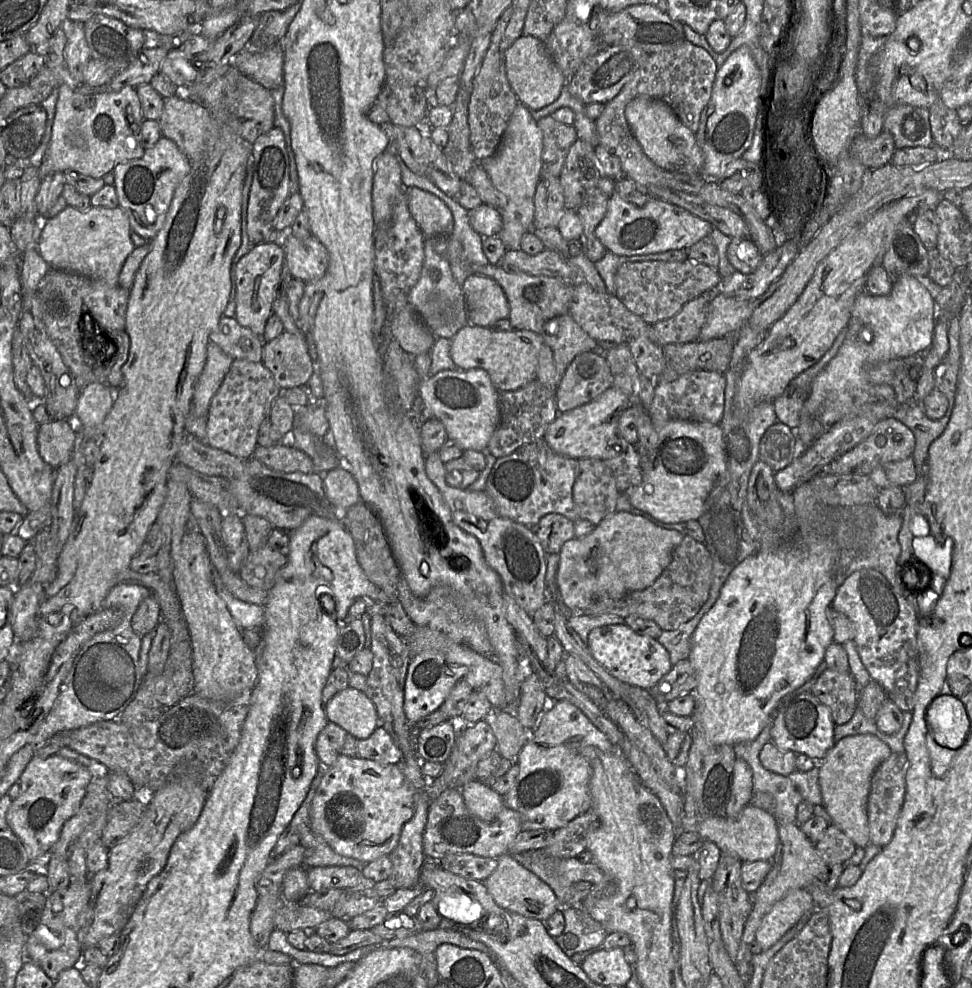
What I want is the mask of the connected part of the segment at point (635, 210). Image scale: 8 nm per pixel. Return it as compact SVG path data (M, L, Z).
M613 193L608 201L607 211L595 229L595 236L607 251L619 256L661 253L686 249L711 234L713 226L677 205L651 199L638 206L623 200Z

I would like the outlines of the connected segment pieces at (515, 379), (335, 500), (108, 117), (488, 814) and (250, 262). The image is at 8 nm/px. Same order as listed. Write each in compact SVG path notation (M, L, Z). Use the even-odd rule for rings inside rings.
M468 324L451 339L450 356L459 370L485 370L499 392L515 391L536 379L542 340L529 330L493 331Z
M336 468L323 475L324 490L330 503L345 513L361 501L356 480L347 468Z
M65 81L58 87L52 135L39 168L39 178L54 172L75 171L92 178L103 178L119 164L141 158L145 149L141 145L141 126L144 121L136 89L126 86L118 92L105 87L92 88L85 84L76 89ZM68 133L80 135L84 146L68 143Z
M477 780L466 783L461 791L469 811L483 821L493 821L506 807L503 796Z
M262 242L252 248L239 260L236 266L235 319L254 334L263 337L265 325L273 313L273 302L284 263L284 250L279 243Z

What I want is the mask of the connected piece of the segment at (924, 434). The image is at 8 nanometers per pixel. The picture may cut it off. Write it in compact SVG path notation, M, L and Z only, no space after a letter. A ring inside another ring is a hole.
M950 394L948 397L950 402L948 402L946 413L937 420L928 418L923 412L922 405L916 399L898 405L897 410L893 414L896 419L906 425L914 434L915 447L912 458L918 476L924 475L926 478L926 460L929 446L943 433L952 414L955 396Z

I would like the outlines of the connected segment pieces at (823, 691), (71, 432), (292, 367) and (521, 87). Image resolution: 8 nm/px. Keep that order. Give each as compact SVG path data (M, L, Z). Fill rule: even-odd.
M827 668L812 686L811 694L830 709L835 725L847 723L857 708L857 686L850 672Z
M74 418L71 421L54 420L38 426L37 444L40 456L54 469L58 469L72 459L76 441Z
M284 331L263 345L262 363L280 389L304 388L314 373L305 336Z
M519 37L505 53L508 82L518 101L529 110L540 110L555 102L565 84L565 77L553 61L545 44L533 37Z

